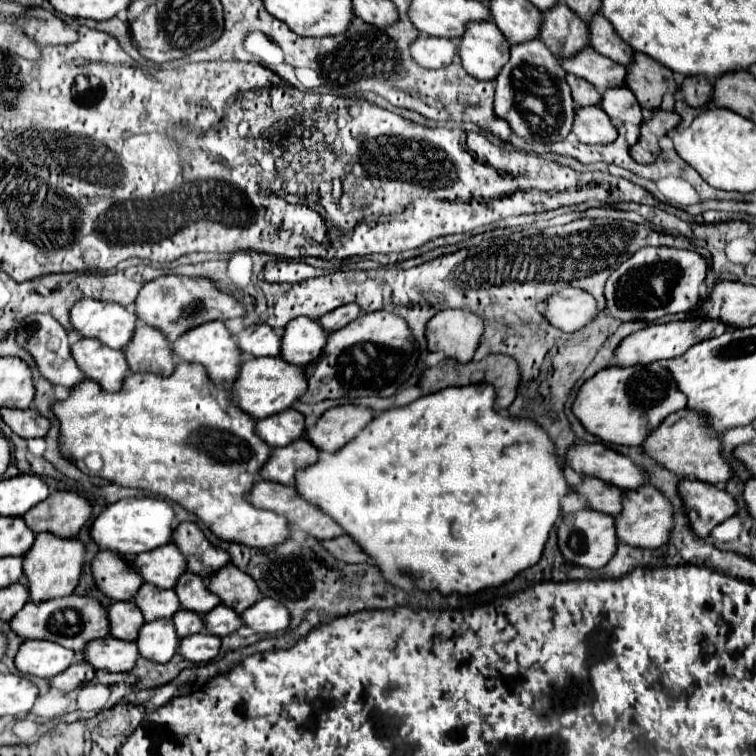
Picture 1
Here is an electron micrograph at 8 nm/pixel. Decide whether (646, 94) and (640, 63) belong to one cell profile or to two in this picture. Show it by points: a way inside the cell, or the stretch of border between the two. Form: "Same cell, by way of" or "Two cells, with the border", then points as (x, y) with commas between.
Same cell, by way of (644, 93)

